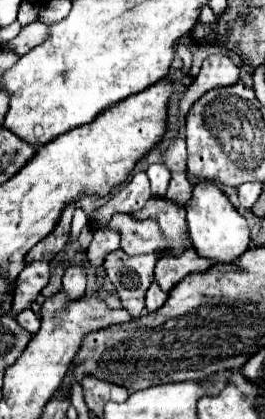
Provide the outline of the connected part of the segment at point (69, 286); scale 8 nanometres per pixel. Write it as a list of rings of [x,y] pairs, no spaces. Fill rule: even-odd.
[[[73,265],[69,269],[65,269],[63,273],[63,289],[71,299],[79,299],[85,295],[85,269],[83,265]]]

